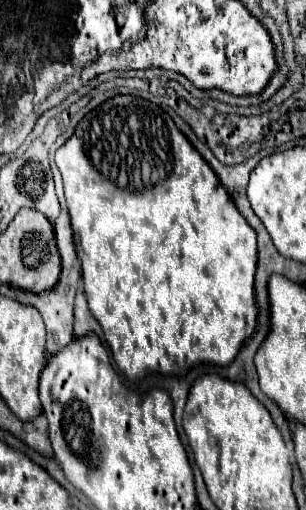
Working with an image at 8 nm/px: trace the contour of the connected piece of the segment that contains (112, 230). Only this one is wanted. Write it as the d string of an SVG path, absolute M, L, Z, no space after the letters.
M116 95L88 115L76 125L74 135L56 151L56 167L64 179L66 205L72 217L74 243L78 251L78 259L82 263L82 281L88 307L96 321L102 325L104 337L110 345L112 357L116 365L130 379L140 379L148 373L162 375L180 375L188 371L196 363L214 363L220 367L228 367L242 343L256 329L256 301L254 301L254 271L256 271L256 231L244 221L238 213L236 205L228 197L226 189L220 185L212 167L192 149L174 121L156 105L146 99L138 99L132 95Z

